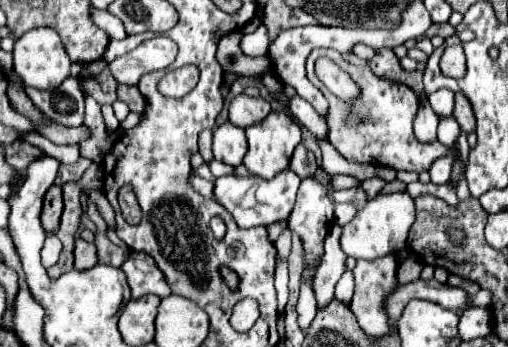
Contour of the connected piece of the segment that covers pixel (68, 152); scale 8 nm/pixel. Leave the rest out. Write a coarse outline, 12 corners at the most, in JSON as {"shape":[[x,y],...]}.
{"shape":[[28,133],[24,140],[58,159],[76,163],[78,145],[56,145],[39,133]]}

